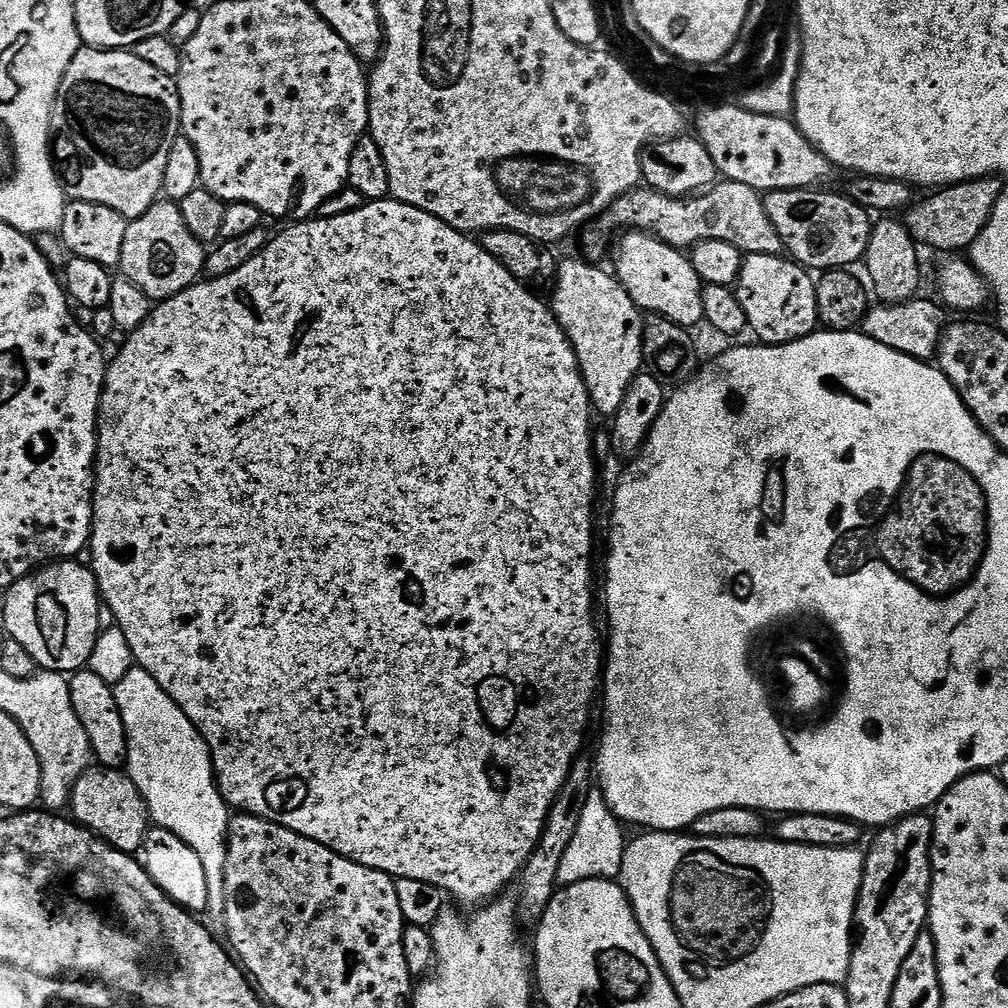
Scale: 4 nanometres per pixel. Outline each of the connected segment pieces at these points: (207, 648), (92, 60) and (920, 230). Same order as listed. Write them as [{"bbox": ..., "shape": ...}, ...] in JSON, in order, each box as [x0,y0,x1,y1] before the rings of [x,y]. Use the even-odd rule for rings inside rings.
[{"bbox":[90,198,606,906],"shape":[[[389,198],[389,199],[386,199],[386,200],[373,200],[373,201],[371,201],[371,202],[364,202],[364,203],[361,203],[361,205],[362,205],[362,206],[361,206],[361,208],[356,208],[356,209],[354,209],[354,210],[353,210],[353,212],[340,212],[340,213],[338,213],[338,214],[337,214],[337,216],[328,216],[328,217],[326,217],[326,218],[325,218],[325,220],[320,220],[320,219],[321,219],[321,218],[308,218],[308,219],[305,219],[305,220],[304,220],[304,221],[303,221],[303,222],[296,222],[296,223],[293,223],[293,224],[296,224],[296,225],[294,225],[294,226],[293,226],[293,228],[288,228],[288,229],[286,229],[286,230],[285,230],[285,232],[280,232],[280,233],[278,233],[278,234],[277,234],[277,236],[276,236],[276,233],[275,233],[275,235],[273,235],[273,236],[272,236],[272,237],[271,237],[271,239],[269,239],[269,241],[268,241],[268,245],[267,245],[267,246],[265,246],[265,247],[264,247],[264,248],[263,248],[263,250],[262,250],[262,251],[261,251],[261,252],[260,252],[260,253],[258,253],[258,254],[257,254],[257,255],[256,255],[256,256],[255,256],[255,257],[254,257],[254,258],[250,258],[250,262],[246,262],[246,266],[241,266],[241,268],[239,268],[239,270],[234,270],[234,274],[226,274],[226,275],[225,275],[225,276],[223,276],[223,277],[222,277],[222,278],[218,278],[218,279],[217,279],[217,280],[209,280],[209,279],[207,279],[207,278],[204,278],[204,279],[201,279],[201,280],[200,280],[200,281],[199,281],[199,282],[197,282],[197,283],[194,283],[194,284],[191,284],[191,286],[190,286],[190,287],[189,287],[189,288],[187,288],[187,289],[186,289],[186,290],[182,290],[182,291],[181,291],[181,292],[179,292],[179,293],[178,293],[178,294],[174,294],[174,295],[173,295],[173,296],[171,296],[171,297],[170,297],[170,299],[169,299],[169,300],[161,300],[161,301],[159,301],[159,303],[157,303],[157,304],[156,304],[156,305],[155,305],[155,307],[153,307],[153,310],[152,310],[152,314],[151,314],[151,315],[150,315],[150,316],[148,316],[148,317],[147,317],[147,318],[146,318],[146,320],[145,320],[145,321],[144,321],[144,322],[142,322],[142,324],[141,324],[141,325],[140,325],[140,326],[138,326],[138,328],[137,328],[137,329],[134,329],[134,330],[133,330],[133,331],[132,331],[132,332],[129,332],[129,333],[127,333],[127,340],[126,340],[126,341],[125,341],[125,343],[124,343],[124,344],[123,344],[123,345],[121,345],[121,346],[120,346],[120,347],[119,347],[119,348],[118,348],[118,351],[117,351],[117,352],[116,352],[116,353],[115,353],[115,354],[117,354],[117,356],[116,356],[116,357],[114,357],[114,358],[113,358],[113,357],[111,357],[111,360],[110,360],[110,363],[109,363],[109,365],[108,365],[108,373],[107,373],[107,374],[106,374],[106,378],[105,378],[105,379],[104,379],[104,393],[103,393],[103,394],[102,394],[102,398],[101,398],[101,399],[100,399],[100,417],[99,417],[99,418],[98,418],[98,422],[97,422],[97,423],[96,423],[96,431],[97,431],[97,433],[98,433],[98,435],[97,435],[97,438],[96,438],[96,466],[95,466],[95,469],[94,469],[94,487],[93,487],[93,489],[92,489],[92,505],[93,505],[93,506],[94,506],[94,514],[93,514],[93,515],[92,515],[92,539],[91,539],[91,541],[90,541],[90,553],[91,553],[91,552],[92,552],[92,560],[91,560],[91,559],[90,559],[90,567],[91,567],[91,570],[92,570],[92,573],[93,573],[93,574],[95,574],[95,575],[96,575],[96,584],[97,584],[97,586],[98,586],[98,587],[100,587],[100,599],[101,599],[101,601],[103,601],[103,603],[104,603],[104,604],[105,604],[105,605],[106,605],[106,608],[107,608],[107,611],[108,611],[108,608],[109,608],[109,610],[110,610],[110,611],[112,611],[112,616],[113,616],[113,618],[114,618],[114,619],[116,619],[116,620],[113,620],[113,621],[114,621],[114,624],[115,624],[115,627],[118,627],[118,628],[120,628],[120,629],[121,629],[121,630],[122,630],[122,632],[124,632],[124,634],[125,634],[125,636],[126,636],[126,641],[127,641],[127,642],[128,642],[128,643],[129,643],[129,644],[130,644],[130,650],[131,650],[131,651],[132,651],[132,652],[133,652],[133,658],[134,658],[134,660],[135,660],[135,663],[136,663],[136,664],[137,664],[137,665],[139,665],[139,667],[141,667],[141,668],[145,668],[145,670],[146,670],[146,671],[147,671],[147,672],[148,672],[148,673],[150,673],[150,674],[151,674],[151,675],[152,675],[152,676],[153,676],[153,678],[154,678],[154,679],[156,679],[156,681],[157,681],[157,682],[158,682],[158,686],[162,686],[162,690],[166,690],[166,694],[170,694],[170,695],[171,695],[171,696],[172,696],[172,697],[173,697],[173,698],[174,698],[174,702],[178,702],[178,706],[179,706],[179,707],[180,707],[180,708],[181,708],[181,710],[183,710],[183,711],[184,711],[184,713],[185,713],[185,714],[186,714],[186,718],[190,718],[190,722],[194,722],[194,726],[195,726],[195,727],[196,727],[196,729],[198,729],[198,730],[199,730],[199,731],[200,731],[200,733],[201,733],[201,734],[202,734],[202,738],[203,738],[203,739],[204,739],[204,741],[206,741],[206,743],[208,743],[208,749],[209,749],[209,750],[210,750],[210,754],[211,754],[211,755],[212,755],[212,765],[213,765],[213,766],[214,766],[214,770],[215,770],[215,771],[216,771],[216,785],[217,785],[217,786],[219,786],[219,787],[220,787],[220,793],[221,793],[221,794],[222,794],[222,798],[223,798],[223,799],[224,799],[224,800],[225,800],[225,802],[227,802],[227,803],[228,803],[228,806],[229,806],[229,809],[232,809],[232,810],[239,810],[239,811],[240,811],[240,812],[241,812],[241,813],[244,813],[244,814],[247,814],[247,815],[250,815],[250,816],[261,816],[261,817],[262,817],[262,818],[266,818],[266,819],[267,819],[267,820],[269,820],[269,821],[270,821],[270,822],[274,822],[274,823],[275,823],[275,824],[281,824],[281,825],[282,825],[282,826],[286,826],[286,827],[287,827],[287,828],[289,828],[289,829],[290,829],[290,830],[294,830],[294,831],[295,831],[295,832],[297,832],[297,833],[298,833],[298,834],[302,834],[302,835],[303,835],[303,836],[305,836],[305,837],[306,837],[306,838],[310,838],[310,839],[311,839],[311,840],[313,840],[313,841],[314,841],[314,842],[318,842],[318,843],[319,843],[319,844],[321,844],[321,845],[322,845],[322,846],[326,846],[326,847],[327,847],[327,848],[329,848],[329,849],[330,849],[330,850],[334,850],[334,851],[335,851],[335,852],[336,852],[336,853],[337,853],[337,854],[338,854],[338,855],[340,855],[340,856],[344,856],[344,857],[345,857],[345,858],[346,858],[346,859],[348,859],[348,860],[353,860],[353,861],[354,861],[354,862],[358,862],[358,863],[359,863],[359,864],[361,864],[361,865],[362,865],[362,866],[366,866],[366,867],[367,867],[367,868],[373,868],[373,869],[374,869],[374,870],[378,870],[378,871],[379,871],[379,872],[385,872],[385,873],[386,873],[386,875],[388,875],[388,876],[391,876],[391,877],[393,877],[393,878],[395,878],[395,879],[396,879],[396,880],[401,880],[401,879],[402,879],[402,878],[418,878],[418,882],[430,882],[430,883],[431,883],[431,884],[433,884],[433,885],[434,885],[434,886],[438,886],[438,887],[439,887],[439,888],[440,888],[440,889],[441,889],[441,890],[442,890],[442,891],[444,891],[444,893],[446,893],[446,894],[447,894],[447,895],[448,895],[448,896],[449,896],[449,897],[451,897],[451,899],[452,899],[452,896],[453,896],[453,898],[454,898],[454,899],[456,899],[456,900],[457,900],[457,901],[456,901],[456,900],[453,900],[453,901],[455,901],[455,903],[456,903],[456,904],[457,904],[457,905],[460,905],[460,906],[465,906],[465,905],[464,905],[464,904],[472,904],[472,905],[468,905],[468,906],[480,906],[480,905],[483,905],[483,904],[484,904],[484,903],[485,903],[485,902],[488,902],[488,901],[491,901],[491,900],[492,900],[492,899],[493,899],[493,898],[496,898],[496,897],[499,897],[499,896],[500,896],[500,895],[501,895],[501,893],[503,893],[503,892],[504,892],[504,891],[505,891],[505,889],[507,889],[507,888],[504,888],[504,887],[506,887],[506,886],[507,886],[507,884],[508,884],[508,883],[510,883],[510,882],[511,882],[511,880],[512,880],[512,879],[514,879],[514,878],[515,878],[515,876],[516,876],[516,879],[517,879],[517,877],[519,877],[519,876],[520,876],[520,875],[521,875],[521,873],[523,873],[523,870],[524,870],[524,865],[525,865],[525,864],[527,864],[527,862],[528,862],[528,860],[529,860],[529,858],[531,858],[531,857],[532,857],[532,851],[533,851],[533,850],[534,850],[534,849],[536,849],[536,847],[537,847],[537,846],[538,846],[538,842],[539,842],[539,841],[540,841],[540,839],[541,839],[541,838],[542,838],[542,830],[543,830],[543,829],[544,829],[544,823],[545,823],[545,822],[546,822],[546,818],[547,818],[547,817],[548,817],[548,815],[549,815],[549,814],[550,814],[550,810],[551,810],[551,809],[552,809],[552,807],[553,807],[553,806],[554,806],[554,802],[555,802],[555,801],[556,801],[556,799],[557,799],[557,798],[558,798],[558,794],[559,794],[559,793],[560,793],[560,791],[561,791],[561,790],[562,790],[562,786],[563,786],[563,785],[564,785],[564,783],[565,783],[565,782],[566,782],[566,778],[567,778],[567,777],[568,777],[568,775],[569,775],[569,774],[570,774],[570,770],[571,770],[571,769],[572,769],[572,763],[573,763],[573,762],[574,762],[574,761],[575,761],[575,760],[577,760],[577,758],[578,758],[578,757],[579,757],[579,756],[580,756],[580,755],[581,755],[581,753],[583,753],[583,752],[580,752],[580,751],[582,751],[582,750],[583,750],[583,748],[584,748],[584,735],[586,735],[586,734],[587,734],[587,732],[588,732],[588,711],[590,711],[590,710],[591,710],[591,708],[592,708],[592,699],[594,699],[594,698],[595,698],[595,696],[596,696],[596,699],[597,699],[597,696],[598,696],[598,689],[599,689],[599,688],[600,688],[600,687],[601,687],[601,684],[602,684],[602,669],[603,669],[603,666],[604,666],[604,662],[605,662],[605,659],[606,659],[606,648],[605,648],[605,645],[604,645],[604,644],[603,644],[603,643],[602,643],[602,636],[601,636],[601,633],[600,633],[600,636],[599,636],[599,634],[598,634],[598,633],[596,633],[596,620],[595,620],[595,618],[594,618],[594,617],[592,617],[592,499],[594,499],[594,498],[595,498],[595,496],[596,496],[596,465],[598,465],[598,459],[597,459],[597,456],[596,456],[596,454],[595,454],[595,450],[594,450],[594,448],[593,448],[593,435],[594,435],[594,427],[593,427],[593,428],[592,428],[592,416],[593,416],[593,417],[594,417],[594,409],[593,409],[593,407],[592,407],[592,399],[591,399],[591,398],[589,398],[589,396],[588,396],[588,387],[587,387],[587,386],[586,386],[586,382],[585,382],[585,381],[584,381],[584,376],[583,376],[583,375],[582,375],[582,373],[580,373],[580,362],[579,362],[579,360],[578,360],[578,358],[577,358],[577,357],[576,357],[576,351],[575,351],[575,350],[574,350],[574,346],[573,346],[573,345],[572,345],[572,344],[571,344],[571,342],[569,342],[569,341],[568,341],[568,336],[567,336],[567,334],[566,334],[566,333],[564,333],[564,331],[563,331],[563,330],[562,330],[562,326],[561,326],[561,325],[560,325],[560,324],[559,324],[559,322],[558,322],[558,321],[557,321],[557,320],[556,320],[556,316],[555,316],[555,315],[554,315],[554,313],[552,313],[552,309],[551,309],[551,307],[549,307],[549,305],[548,305],[548,304],[547,304],[547,303],[545,303],[545,301],[544,301],[544,304],[543,304],[543,302],[542,302],[542,301],[540,301],[540,300],[539,300],[539,298],[538,298],[538,297],[536,297],[536,296],[535,296],[535,294],[534,294],[534,293],[532,293],[532,292],[531,292],[531,290],[530,290],[530,289],[528,289],[528,288],[530,288],[530,287],[529,287],[529,285],[528,285],[528,284],[527,284],[527,283],[524,283],[524,282],[521,282],[521,281],[519,281],[519,280],[516,280],[516,278],[515,278],[515,275],[514,275],[514,274],[512,274],[512,273],[511,273],[511,272],[510,272],[510,270],[508,270],[508,269],[507,269],[507,268],[506,268],[506,266],[504,266],[504,265],[503,265],[503,264],[502,264],[502,263],[501,263],[501,262],[500,262],[500,261],[499,261],[499,260],[496,260],[496,259],[495,259],[495,258],[494,258],[494,257],[492,257],[492,256],[491,256],[491,255],[490,255],[490,253],[488,253],[488,252],[487,252],[487,251],[486,251],[486,250],[485,250],[485,249],[484,249],[484,248],[483,248],[483,246],[482,246],[482,244],[481,244],[481,243],[480,243],[480,242],[477,242],[477,241],[476,241],[476,240],[475,240],[475,239],[473,239],[473,237],[472,237],[472,236],[471,236],[471,235],[468,235],[468,234],[465,234],[465,233],[463,233],[463,232],[459,232],[459,231],[458,231],[458,230],[454,230],[454,229],[453,229],[453,228],[452,228],[452,227],[451,227],[451,226],[450,226],[450,225],[449,225],[449,224],[447,224],[447,223],[446,223],[446,222],[442,222],[442,221],[441,221],[441,220],[439,220],[439,219],[438,219],[438,217],[436,217],[436,216],[435,216],[435,215],[434,215],[434,214],[426,214],[426,210],[418,210],[418,209],[417,209],[417,208],[415,208],[415,207],[414,207],[414,206],[410,206],[410,205],[409,205],[409,204],[404,204],[404,203],[403,203],[403,202],[401,202],[401,201],[400,201],[400,200],[393,200],[393,199],[391,199],[391,198]]]},{"bbox":[50,47,181,218],"shape":[[[81,47],[56,95],[50,141],[57,173],[72,200],[98,202],[129,218],[146,214],[161,195],[170,150],[181,135],[180,91],[173,77],[142,62],[132,50]]]},{"bbox":[902,176,1005,254],"shape":[[[994,176],[961,180],[949,184],[947,188],[933,191],[925,200],[917,199],[903,213],[902,219],[917,245],[924,247],[925,244],[936,252],[964,254],[971,249],[978,234],[982,234],[982,230],[990,222],[990,214],[994,214],[994,206],[998,206],[998,198],[1005,187],[1005,181]]]}]

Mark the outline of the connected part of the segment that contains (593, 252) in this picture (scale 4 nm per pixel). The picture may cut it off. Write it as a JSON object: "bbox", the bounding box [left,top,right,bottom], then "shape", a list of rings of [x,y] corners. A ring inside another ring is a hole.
{"bbox":[583,179,784,262],"shape":[[[721,179],[715,186],[683,198],[667,196],[661,192],[653,192],[647,186],[641,186],[618,197],[604,211],[604,215],[599,217],[599,224],[601,233],[588,231],[583,233],[585,234],[583,255],[592,262],[600,262],[603,258],[604,251],[608,248],[608,240],[604,236],[610,235],[615,228],[647,232],[671,248],[681,250],[690,250],[704,240],[717,240],[730,242],[745,254],[778,256],[784,252],[782,238],[778,230],[774,230],[770,214],[766,214],[764,196],[750,186],[742,186],[742,182],[733,180]]]}

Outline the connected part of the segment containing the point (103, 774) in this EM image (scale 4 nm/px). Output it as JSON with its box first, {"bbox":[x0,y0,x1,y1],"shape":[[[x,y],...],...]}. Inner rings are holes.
{"bbox":[70,766,150,854],"shape":[[[90,766],[78,778],[72,791],[70,812],[75,823],[99,836],[111,848],[136,854],[143,849],[150,831],[148,807],[127,771]]]}

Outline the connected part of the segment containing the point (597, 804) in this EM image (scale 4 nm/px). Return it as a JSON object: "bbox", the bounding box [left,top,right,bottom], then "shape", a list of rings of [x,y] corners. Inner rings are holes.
{"bbox":[558,790,626,886],"shape":[[[593,790],[586,798],[586,806],[582,806],[582,818],[578,822],[578,830],[574,830],[574,839],[562,857],[562,866],[558,866],[559,883],[567,886],[587,880],[616,880],[622,870],[626,847],[624,831],[625,825],[612,812],[604,793]]]}

